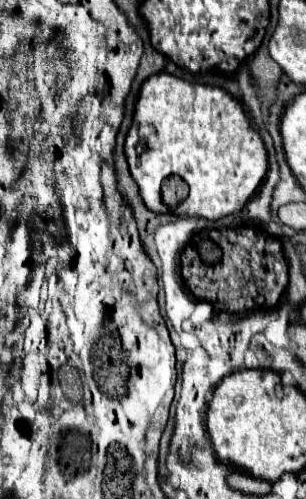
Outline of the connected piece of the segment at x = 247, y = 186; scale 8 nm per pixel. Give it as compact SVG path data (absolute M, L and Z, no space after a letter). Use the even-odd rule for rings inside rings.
M165 72L149 76L141 86L135 118L125 142L125 154L147 208L151 208L153 212L167 212L167 206L163 206L161 202L161 184L167 176L177 174L187 182L189 193L175 208L175 214L187 214L207 220L217 220L235 210L243 210L247 200L263 182L269 168L265 144L259 132L253 128L249 116L245 116L245 110L237 98L233 98L221 86L193 84Z

